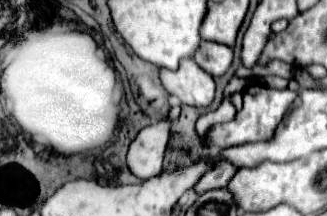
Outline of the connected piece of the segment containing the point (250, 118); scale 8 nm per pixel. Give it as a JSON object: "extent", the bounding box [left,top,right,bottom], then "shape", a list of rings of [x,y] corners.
{"extent":[206,83,298,149],"shape":[[[262,83],[248,85],[244,89],[244,107],[236,113],[234,121],[212,127],[208,131],[206,143],[214,149],[220,149],[220,147],[226,149],[226,147],[236,147],[236,145],[244,145],[244,143],[256,143],[256,141],[272,139],[278,123],[284,119],[286,111],[290,109],[290,105],[294,103],[296,97],[298,97],[298,91],[292,91],[292,89],[280,89],[278,91],[278,89],[270,89]]]}

